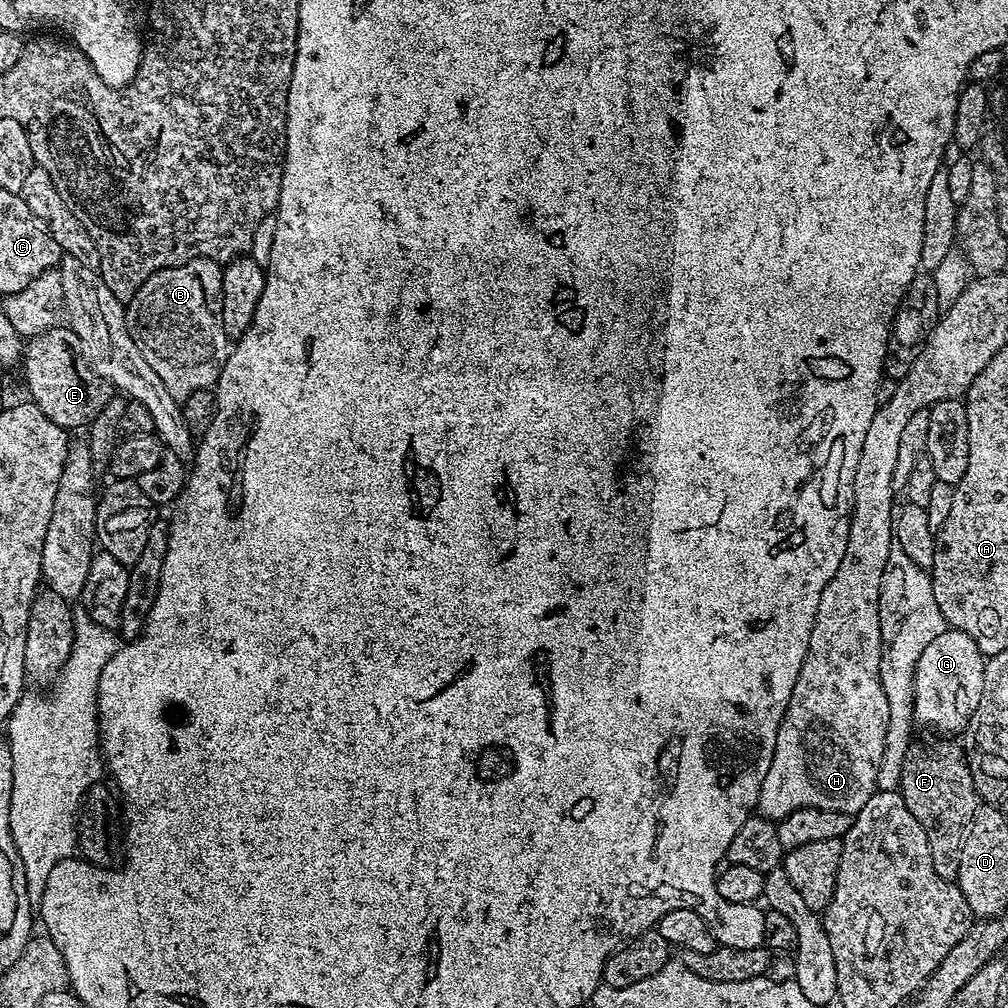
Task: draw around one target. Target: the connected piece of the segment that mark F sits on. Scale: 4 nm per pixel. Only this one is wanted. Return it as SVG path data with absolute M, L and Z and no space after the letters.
M932 744L929 748L913 747L904 758L898 791L906 802L910 814L914 814L922 830L926 830L926 838L930 842L934 858L934 870L938 870L938 874L944 880L955 881L958 866L962 866L964 837L968 835L968 828L972 824L972 819L976 817L978 807L976 784L972 781L972 772L968 768L967 759L962 755L961 745L960 748L956 744Z

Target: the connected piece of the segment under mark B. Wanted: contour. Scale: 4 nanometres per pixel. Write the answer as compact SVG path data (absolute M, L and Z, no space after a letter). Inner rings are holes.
M199 256L150 274L127 301L126 319L138 350L142 350L142 358L150 362L154 374L162 378L166 390L170 390L176 400L182 402L190 398L194 390L215 389L230 351L230 341L222 326L222 268L216 261Z

